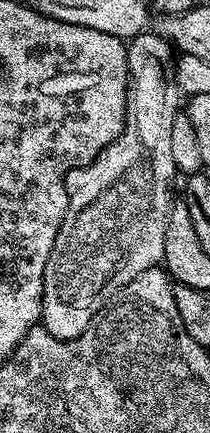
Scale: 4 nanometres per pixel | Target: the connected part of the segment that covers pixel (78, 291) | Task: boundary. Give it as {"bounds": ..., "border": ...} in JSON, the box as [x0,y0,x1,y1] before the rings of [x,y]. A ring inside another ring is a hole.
{"bounds":[41,33,183,339],"border":[[[156,33],[136,35],[127,47],[127,86],[125,88],[125,128],[105,148],[97,154],[96,159],[86,163],[84,167],[74,167],[65,177],[65,188],[69,194],[67,213],[61,222],[59,233],[55,237],[55,245],[51,249],[51,257],[47,257],[47,269],[43,276],[43,301],[41,302],[41,323],[57,339],[74,339],[87,329],[89,322],[95,317],[95,313],[114,293],[119,290],[127,281],[139,277],[147,269],[158,266],[163,260],[163,241],[165,240],[165,222],[173,191],[173,175],[178,174],[175,161],[171,157],[171,125],[175,125],[175,117],[179,113],[177,107],[183,103],[182,96],[177,89],[177,82],[173,80],[171,68],[175,63],[174,48]]]}

